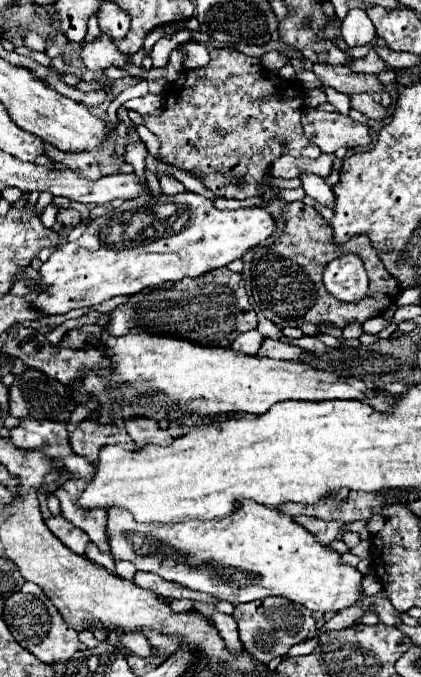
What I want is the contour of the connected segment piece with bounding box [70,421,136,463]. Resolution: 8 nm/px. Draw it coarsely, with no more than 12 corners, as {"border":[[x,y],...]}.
{"border":[[82,421],[70,433],[72,449],[90,463],[98,447],[120,445],[134,449],[134,441],[114,423],[96,427]]}

